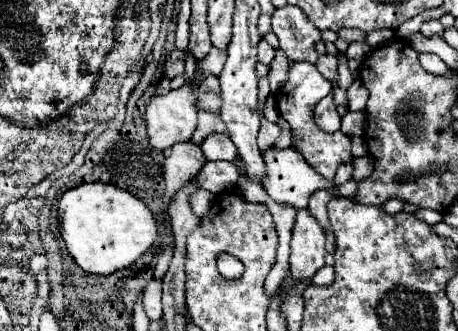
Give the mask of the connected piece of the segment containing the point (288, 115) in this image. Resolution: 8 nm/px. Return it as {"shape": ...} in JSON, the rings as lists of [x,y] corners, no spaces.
{"shape":[[[292,62],[288,70],[288,80],[276,94],[278,112],[292,128],[292,148],[302,154],[302,158],[322,176],[334,180],[334,174],[340,164],[352,160],[352,144],[350,138],[342,131],[328,133],[322,132],[314,122],[314,106],[332,92],[332,84],[316,70],[310,62]]]}

